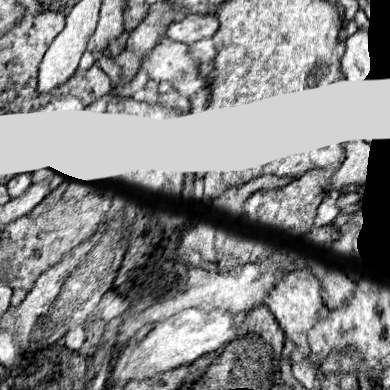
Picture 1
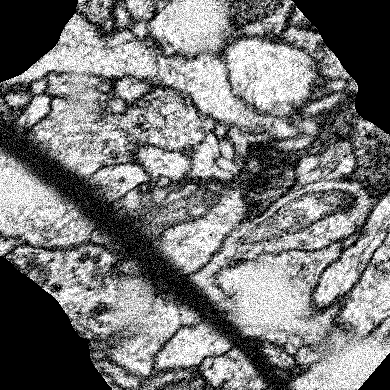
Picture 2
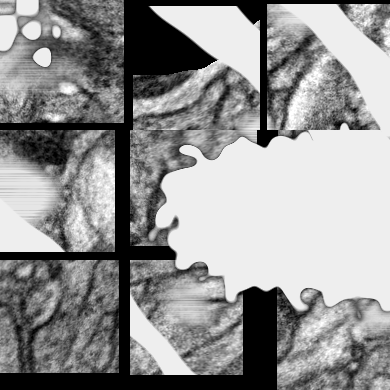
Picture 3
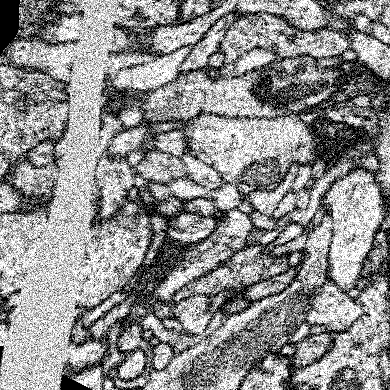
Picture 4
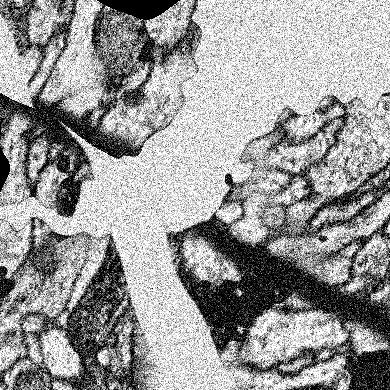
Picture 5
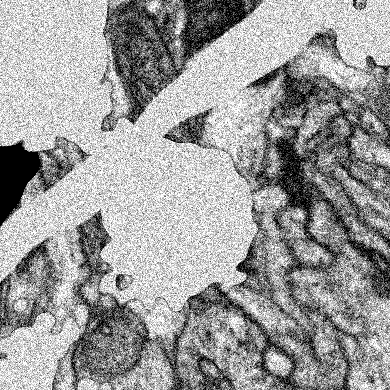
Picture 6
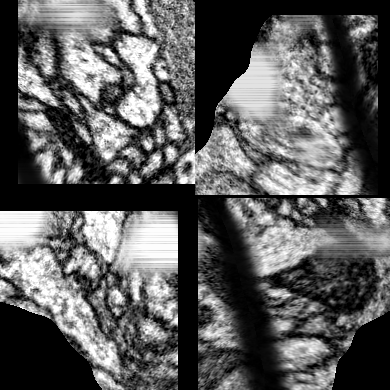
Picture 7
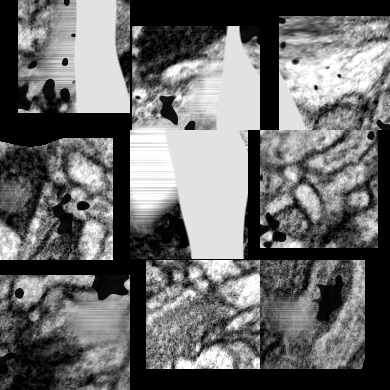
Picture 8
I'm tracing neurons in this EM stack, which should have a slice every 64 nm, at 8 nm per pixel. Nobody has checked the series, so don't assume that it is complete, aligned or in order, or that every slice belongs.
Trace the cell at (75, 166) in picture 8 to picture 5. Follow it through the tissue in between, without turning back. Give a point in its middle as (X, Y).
(61, 358)

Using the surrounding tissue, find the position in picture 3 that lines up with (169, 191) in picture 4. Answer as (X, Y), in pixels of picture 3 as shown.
(14, 277)

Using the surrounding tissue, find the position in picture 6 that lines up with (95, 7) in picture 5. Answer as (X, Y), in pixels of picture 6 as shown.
(68, 376)

